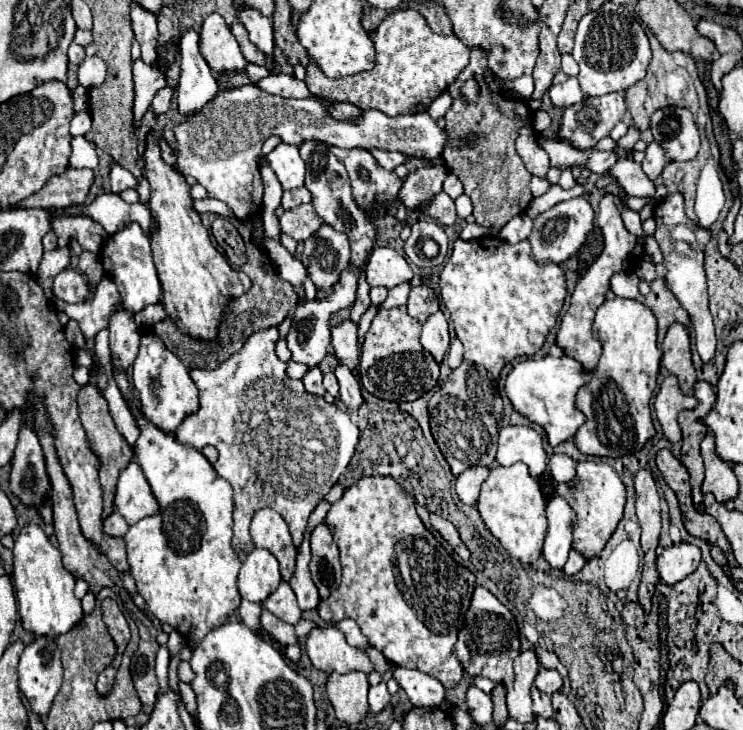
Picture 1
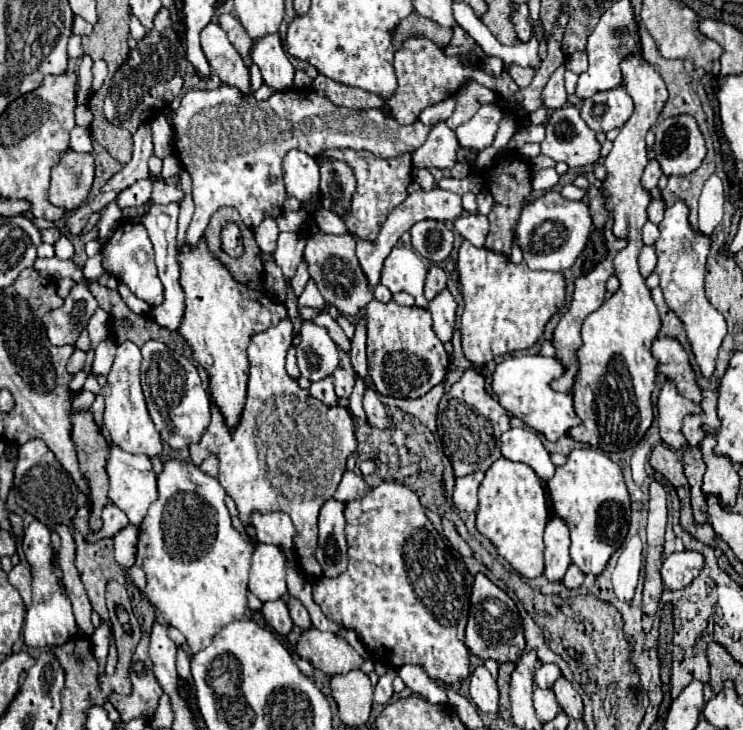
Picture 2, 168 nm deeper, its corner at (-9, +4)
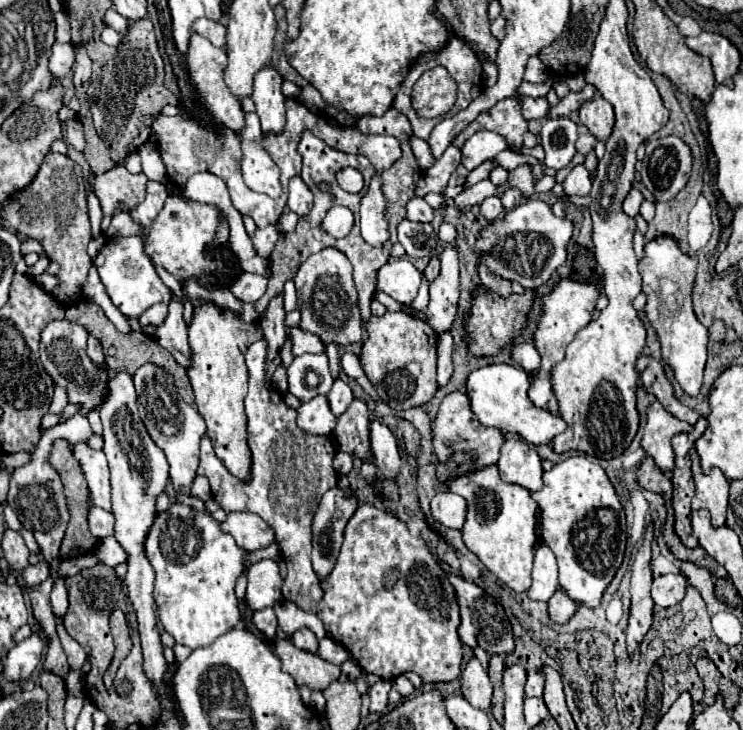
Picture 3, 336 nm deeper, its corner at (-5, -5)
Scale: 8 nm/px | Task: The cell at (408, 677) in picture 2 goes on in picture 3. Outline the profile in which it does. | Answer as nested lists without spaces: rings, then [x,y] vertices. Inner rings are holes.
[[[406,675],[396,677],[396,679],[392,681],[392,689],[396,689],[402,697],[408,697],[408,695],[412,695],[412,693],[414,693],[414,685],[406,679]]]

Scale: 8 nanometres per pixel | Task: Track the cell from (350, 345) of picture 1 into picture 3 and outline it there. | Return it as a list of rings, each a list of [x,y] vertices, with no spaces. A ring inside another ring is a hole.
[[[290,327],[288,337],[292,341],[292,355],[294,357],[298,357],[302,353],[324,353],[322,341],[318,341],[318,337],[314,337],[312,333],[302,333],[302,329]]]

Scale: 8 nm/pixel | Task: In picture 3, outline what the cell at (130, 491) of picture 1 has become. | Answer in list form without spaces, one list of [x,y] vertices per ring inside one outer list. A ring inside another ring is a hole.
[[[72,443],[72,455],[88,483],[90,503],[110,511],[110,473],[104,451],[96,451],[86,443]]]

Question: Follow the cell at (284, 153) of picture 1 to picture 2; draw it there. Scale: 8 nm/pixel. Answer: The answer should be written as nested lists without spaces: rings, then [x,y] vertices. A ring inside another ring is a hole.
[[[290,150],[284,160],[284,184],[288,196],[298,198],[300,202],[318,194],[318,164],[316,158],[308,156],[302,150]]]

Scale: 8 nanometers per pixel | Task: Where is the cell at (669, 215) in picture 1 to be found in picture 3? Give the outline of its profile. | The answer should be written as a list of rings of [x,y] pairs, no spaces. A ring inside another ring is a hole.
[[[664,237],[662,243],[648,241],[644,247],[644,257],[638,261],[638,271],[642,275],[642,293],[646,293],[648,299],[644,313],[660,339],[662,363],[672,369],[674,379],[690,397],[696,397],[700,393],[708,345],[708,329],[694,317],[692,309],[696,263],[698,259],[684,255],[678,249],[676,241],[670,237]]]

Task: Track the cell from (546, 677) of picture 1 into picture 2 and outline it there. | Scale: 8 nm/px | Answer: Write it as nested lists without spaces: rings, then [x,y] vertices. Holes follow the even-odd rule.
[[[540,664],[538,670],[536,670],[534,680],[536,680],[536,686],[538,688],[552,688],[554,682],[560,676],[562,676],[562,672],[560,672],[560,668],[556,664]]]

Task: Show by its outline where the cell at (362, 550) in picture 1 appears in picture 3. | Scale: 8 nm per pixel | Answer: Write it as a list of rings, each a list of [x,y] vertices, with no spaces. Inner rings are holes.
[[[368,503],[358,505],[344,529],[344,543],[336,565],[322,581],[322,591],[324,597],[318,603],[318,617],[324,623],[328,637],[346,647],[364,673],[374,673],[392,681],[406,671],[414,671],[424,683],[446,683],[460,675],[462,643],[456,633],[460,625],[460,613],[454,587],[448,583],[446,573],[428,551],[426,543],[420,537],[410,535],[406,523],[396,515]],[[388,569],[398,569],[400,573],[398,583],[390,589],[386,589],[382,583]]]

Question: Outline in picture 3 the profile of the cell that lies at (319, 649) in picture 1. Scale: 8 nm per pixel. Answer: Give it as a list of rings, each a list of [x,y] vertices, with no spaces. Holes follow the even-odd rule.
[[[274,637],[274,653],[282,661],[282,669],[294,677],[298,687],[306,685],[314,691],[324,691],[332,681],[340,677],[338,665],[294,647],[290,639]]]

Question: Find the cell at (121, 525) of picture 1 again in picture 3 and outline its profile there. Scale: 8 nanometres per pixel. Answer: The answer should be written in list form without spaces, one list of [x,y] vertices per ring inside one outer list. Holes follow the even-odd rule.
[[[92,505],[88,509],[88,529],[98,539],[110,537],[114,533],[114,515],[110,511],[104,511]]]

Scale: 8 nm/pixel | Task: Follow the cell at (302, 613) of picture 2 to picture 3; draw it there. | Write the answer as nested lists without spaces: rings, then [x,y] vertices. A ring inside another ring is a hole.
[[[298,629],[292,635],[292,643],[302,651],[308,651],[308,653],[314,653],[314,655],[318,653],[318,639],[310,629]]]

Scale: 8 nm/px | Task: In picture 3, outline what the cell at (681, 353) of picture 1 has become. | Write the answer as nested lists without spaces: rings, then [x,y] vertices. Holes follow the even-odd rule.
[[[640,357],[636,361],[636,371],[640,375],[640,381],[642,381],[646,393],[654,395],[668,413],[672,413],[674,417],[678,417],[678,419],[682,419],[690,425],[694,425],[700,419],[700,415],[696,411],[692,411],[692,409],[684,407],[682,403],[678,403],[678,399],[674,397],[672,385],[666,379],[664,365],[660,361],[656,361],[652,357]]]

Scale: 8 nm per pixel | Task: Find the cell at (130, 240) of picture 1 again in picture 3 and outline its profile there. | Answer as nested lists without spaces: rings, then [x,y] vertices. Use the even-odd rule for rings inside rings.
[[[114,237],[108,239],[102,251],[94,259],[96,271],[104,283],[104,289],[110,297],[110,301],[120,309],[126,317],[138,319],[146,309],[150,309],[156,303],[170,303],[174,293],[162,283],[158,277],[152,261],[142,249],[142,239],[140,237]]]

